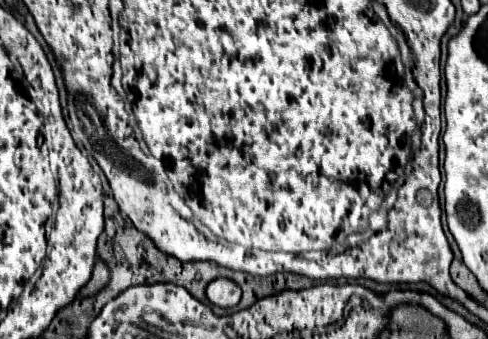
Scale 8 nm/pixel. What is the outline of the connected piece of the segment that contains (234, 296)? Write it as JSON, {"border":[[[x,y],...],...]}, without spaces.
{"border":[[[216,278],[208,284],[208,300],[220,308],[232,308],[240,302],[240,296],[242,296],[242,290],[240,286],[230,280],[230,278]]]}

